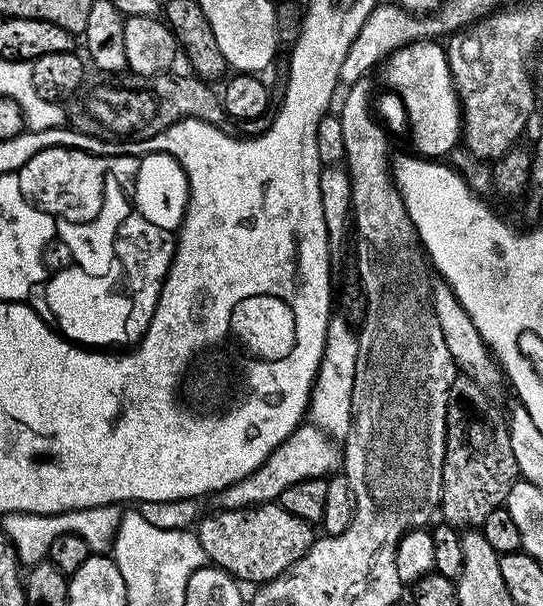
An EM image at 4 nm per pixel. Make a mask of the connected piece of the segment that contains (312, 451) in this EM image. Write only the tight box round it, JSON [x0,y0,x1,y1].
[217,421,339,511]

